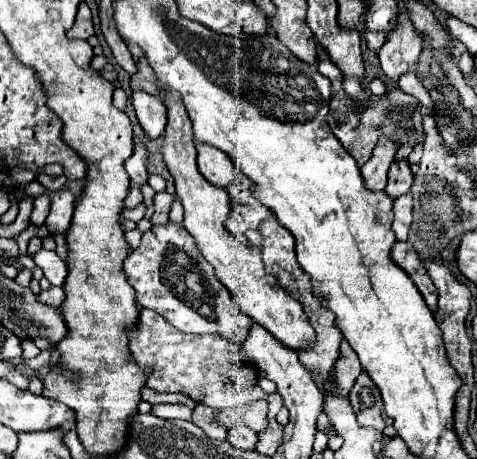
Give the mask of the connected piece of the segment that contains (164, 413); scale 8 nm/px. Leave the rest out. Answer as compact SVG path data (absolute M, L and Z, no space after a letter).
M154 405L150 413L162 419L190 419L192 409L184 405Z

